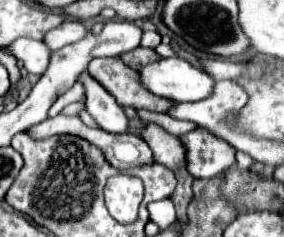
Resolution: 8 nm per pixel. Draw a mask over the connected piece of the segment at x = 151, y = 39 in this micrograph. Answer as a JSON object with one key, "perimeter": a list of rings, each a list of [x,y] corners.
{"perimeter":[[[143,31],[140,45],[145,48],[155,49],[161,43],[161,39],[160,34],[156,31]]]}

